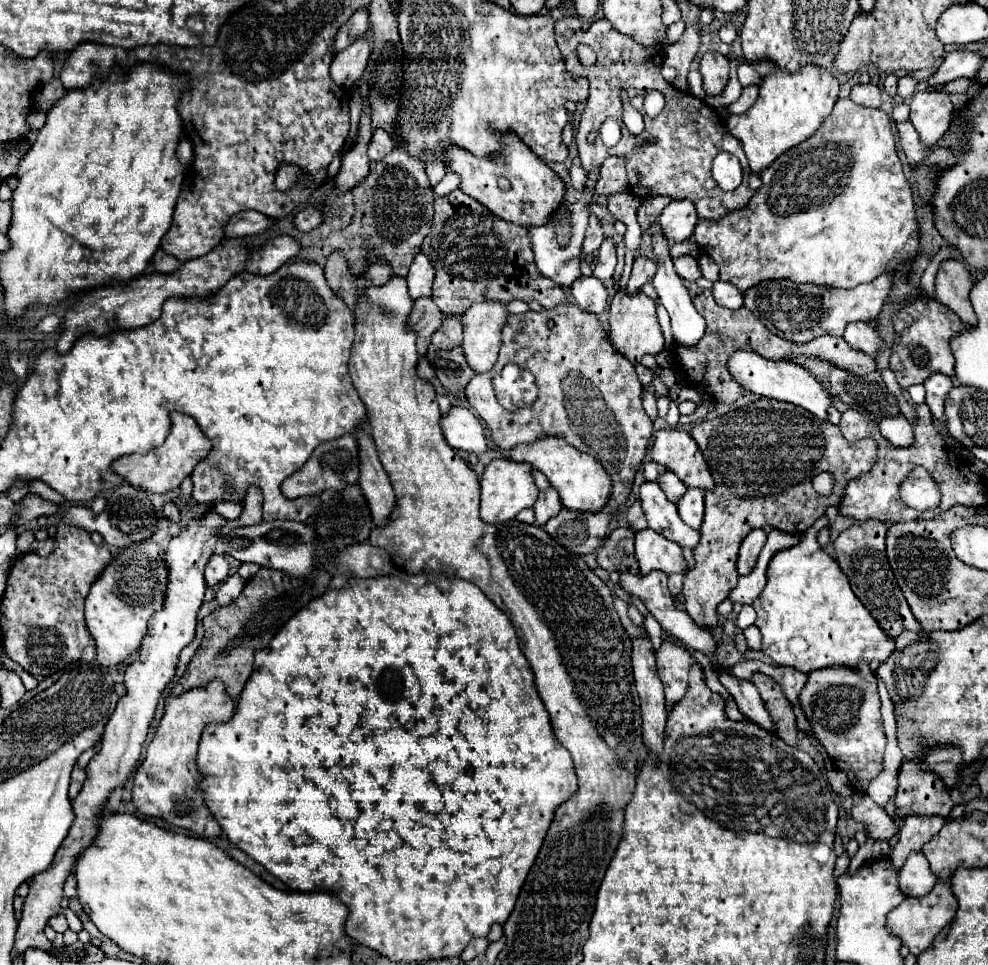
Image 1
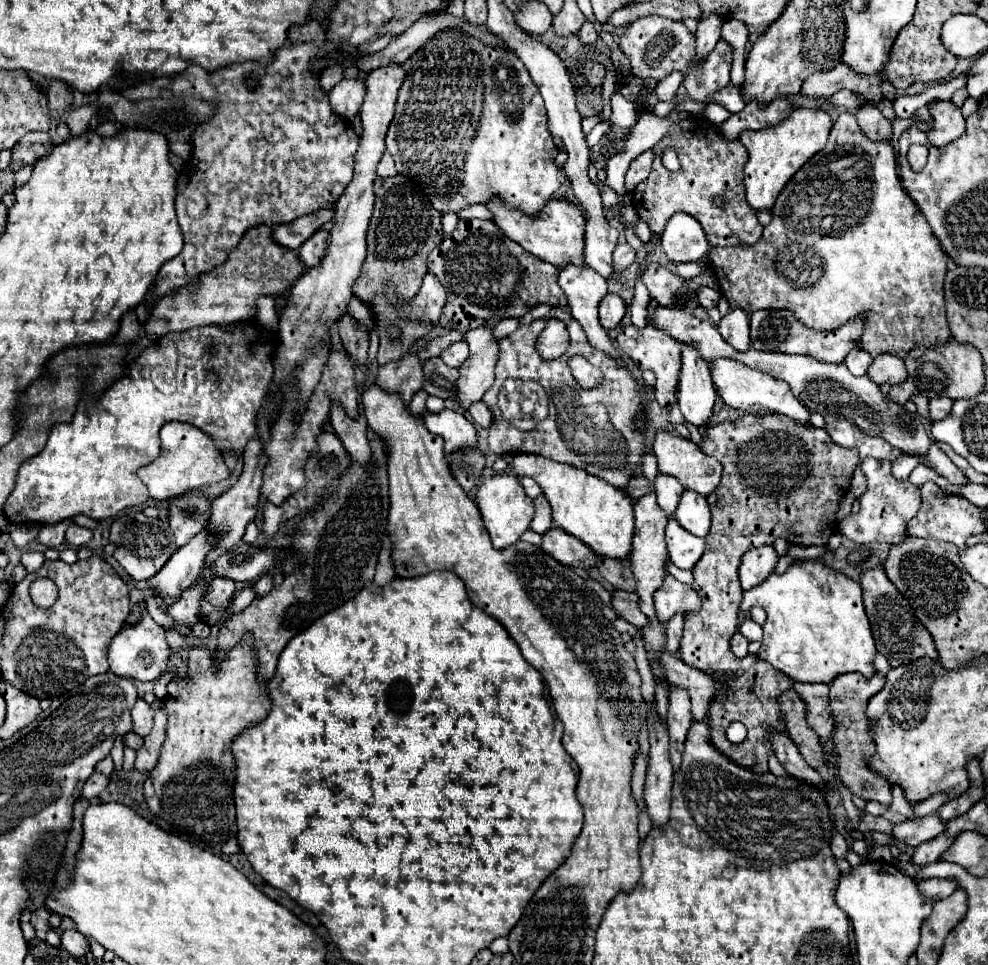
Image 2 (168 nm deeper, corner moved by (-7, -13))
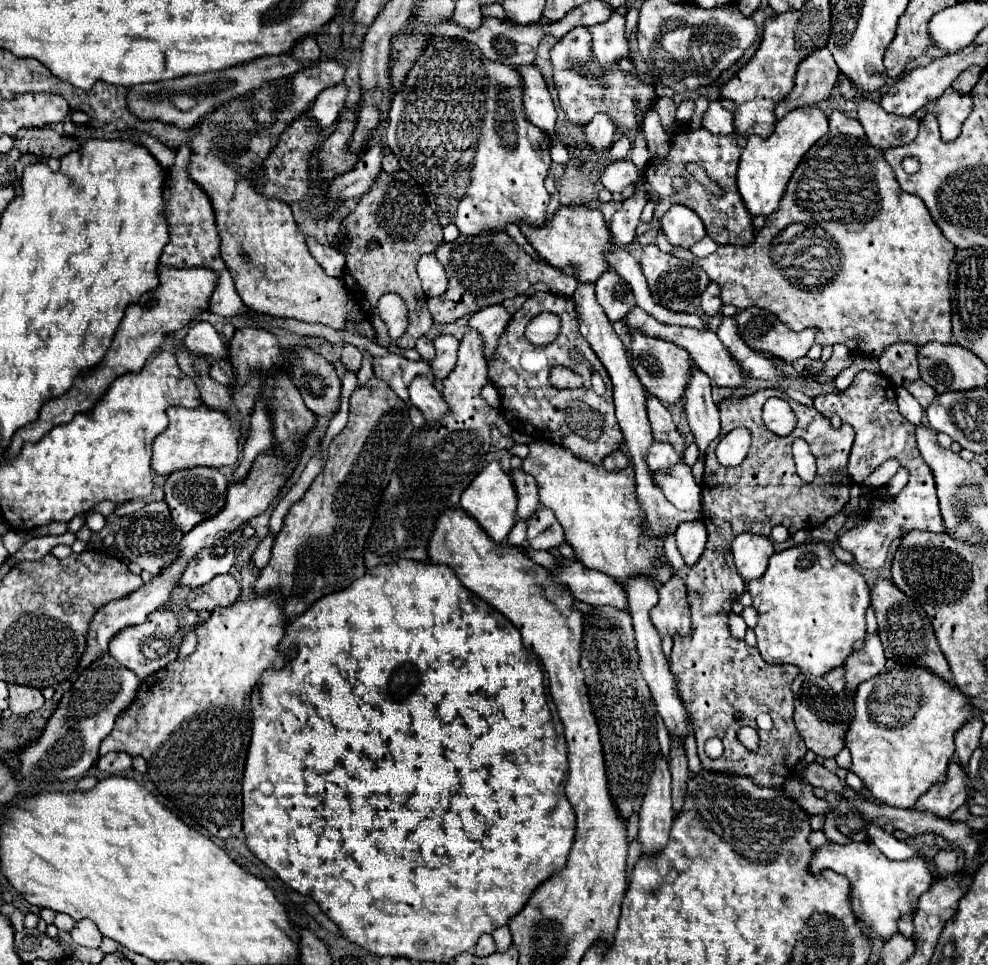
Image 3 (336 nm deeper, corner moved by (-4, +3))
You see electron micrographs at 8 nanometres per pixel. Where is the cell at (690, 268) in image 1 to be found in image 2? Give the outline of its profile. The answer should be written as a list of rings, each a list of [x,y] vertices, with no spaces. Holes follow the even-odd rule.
[[[699,288],[697,298],[699,298],[699,304],[701,304],[705,310],[711,310],[711,308],[715,308],[715,306],[719,304],[721,294],[715,292],[715,290],[711,290],[711,288]]]

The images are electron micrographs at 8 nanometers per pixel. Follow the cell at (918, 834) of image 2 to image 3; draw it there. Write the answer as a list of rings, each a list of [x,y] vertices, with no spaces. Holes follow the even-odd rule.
[[[950,762],[946,782],[936,784],[936,788],[930,788],[928,794],[920,796],[914,810],[936,812],[936,816],[948,818],[964,802],[966,802],[966,772],[956,762]]]

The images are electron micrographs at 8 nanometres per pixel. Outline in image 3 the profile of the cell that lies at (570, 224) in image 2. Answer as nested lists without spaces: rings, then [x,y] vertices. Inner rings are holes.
[[[560,206],[552,218],[546,220],[544,226],[532,228],[530,224],[518,226],[526,240],[532,244],[532,248],[544,256],[544,260],[556,268],[560,268],[564,274],[574,276],[578,282],[594,282],[600,278],[604,270],[608,270],[608,264],[602,258],[602,252],[610,246],[610,230],[602,218],[602,212],[590,206]]]

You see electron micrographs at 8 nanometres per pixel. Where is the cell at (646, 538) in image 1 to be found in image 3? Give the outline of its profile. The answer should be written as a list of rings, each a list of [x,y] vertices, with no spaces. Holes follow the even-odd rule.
[[[678,574],[666,584],[658,586],[660,602],[650,610],[652,624],[658,628],[660,636],[688,636],[690,634],[690,608],[688,608],[688,590],[684,580]]]

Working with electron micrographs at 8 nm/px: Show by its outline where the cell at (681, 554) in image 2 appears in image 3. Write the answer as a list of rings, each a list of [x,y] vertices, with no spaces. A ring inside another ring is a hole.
[[[700,520],[682,522],[682,524],[678,524],[674,536],[676,536],[678,550],[684,558],[684,562],[688,566],[692,566],[700,558],[700,554],[704,552],[704,546],[706,546],[706,526],[704,526],[704,522],[700,522]]]

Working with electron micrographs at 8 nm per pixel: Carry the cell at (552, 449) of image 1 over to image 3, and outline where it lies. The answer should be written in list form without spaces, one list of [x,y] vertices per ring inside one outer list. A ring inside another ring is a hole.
[[[542,440],[530,442],[528,448],[530,448],[530,452],[524,458],[522,470],[536,478],[540,502],[556,514],[558,522],[562,524],[562,528],[566,532],[568,544],[574,546],[578,560],[584,566],[600,570],[600,572],[616,578],[622,584],[628,584],[628,578],[634,574],[652,576],[658,580],[658,584],[666,582],[674,574],[672,566],[664,558],[662,542],[648,540],[648,536],[642,532],[642,512],[636,502],[636,492],[634,492],[636,484],[634,484],[634,468],[632,466],[628,466],[626,470],[608,472],[604,466],[594,466],[590,462],[584,462],[584,460],[572,456],[568,450],[564,450],[556,444],[550,444],[550,442],[542,442]]]

